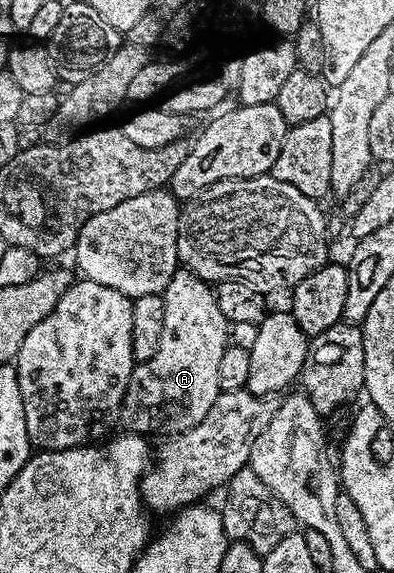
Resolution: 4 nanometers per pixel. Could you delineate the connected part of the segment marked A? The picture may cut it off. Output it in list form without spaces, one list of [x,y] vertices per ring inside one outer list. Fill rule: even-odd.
[[[188,269],[175,272],[163,298],[165,312],[159,349],[155,349],[155,357],[151,357],[151,361],[134,366],[121,402],[120,426],[126,432],[146,437],[152,436],[152,431],[157,435],[165,435],[161,437],[177,437],[207,417],[211,405],[215,405],[217,396],[222,392],[219,385],[219,360],[223,358],[223,349],[231,343],[231,324],[223,317],[223,313],[219,313],[214,288],[195,272]]]

